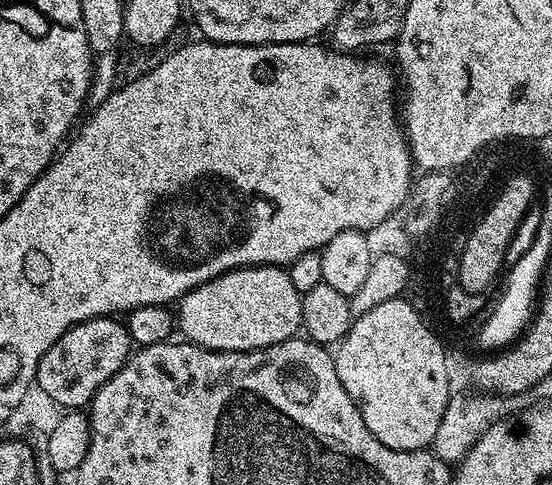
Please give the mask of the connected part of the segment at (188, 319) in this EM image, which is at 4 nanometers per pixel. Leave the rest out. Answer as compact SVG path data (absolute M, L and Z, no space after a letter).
M257 264L254 268L235 268L180 297L178 332L187 343L215 352L249 352L274 346L301 331L301 295L283 267Z

